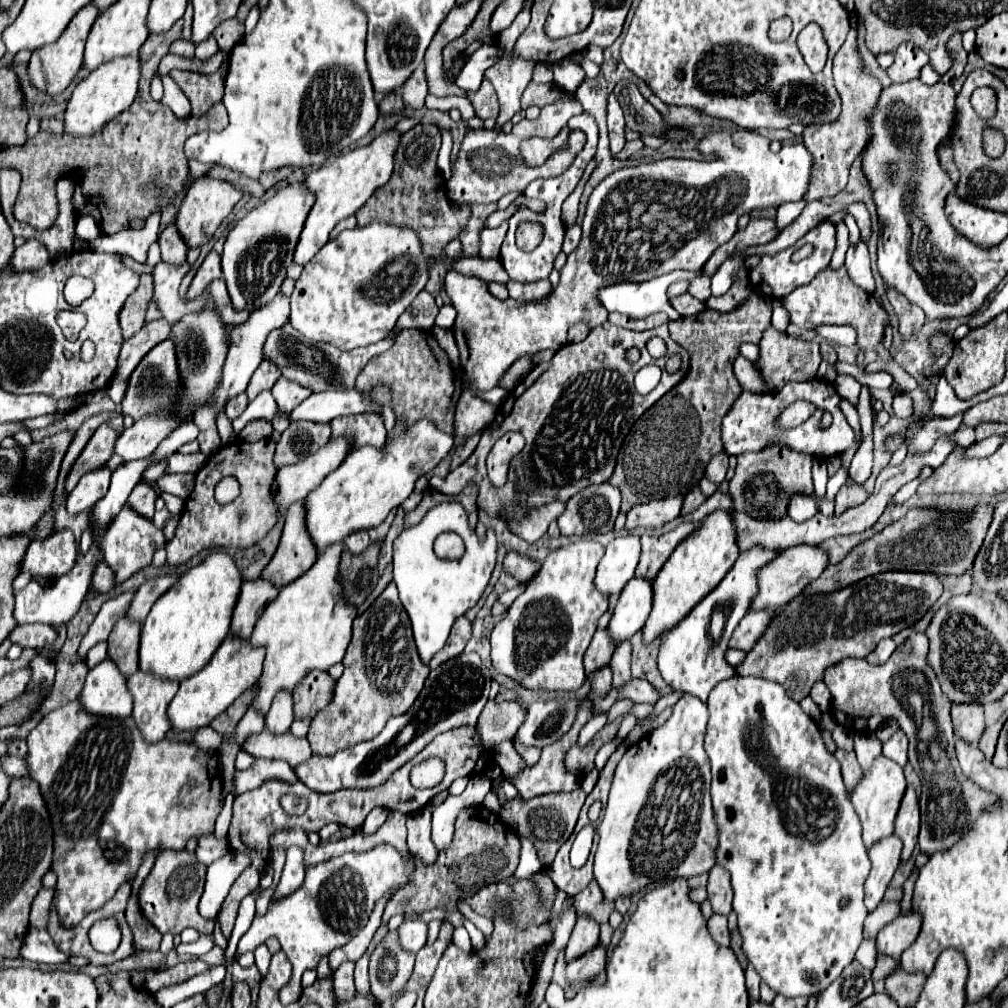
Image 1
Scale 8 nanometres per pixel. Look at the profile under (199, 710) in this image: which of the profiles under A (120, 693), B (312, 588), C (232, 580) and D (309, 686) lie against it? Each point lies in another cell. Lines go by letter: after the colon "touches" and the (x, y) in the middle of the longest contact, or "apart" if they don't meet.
A: apart
B: touches (263, 660)
C: touches (207, 662)
D: apart

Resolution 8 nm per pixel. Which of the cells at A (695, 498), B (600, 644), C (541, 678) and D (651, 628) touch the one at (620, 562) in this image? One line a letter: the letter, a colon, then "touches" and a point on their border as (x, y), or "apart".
A: apart
B: apart
C: touches (596, 571)
D: apart

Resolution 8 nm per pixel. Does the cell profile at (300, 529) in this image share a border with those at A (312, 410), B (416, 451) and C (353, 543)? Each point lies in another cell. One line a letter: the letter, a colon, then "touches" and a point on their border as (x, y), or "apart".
A: apart
B: touches (307, 528)
C: apart

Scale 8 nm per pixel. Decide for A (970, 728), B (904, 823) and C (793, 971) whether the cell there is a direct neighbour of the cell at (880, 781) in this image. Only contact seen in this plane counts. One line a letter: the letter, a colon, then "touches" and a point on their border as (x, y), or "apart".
A: apart
B: touches (898, 808)
C: touches (859, 820)

